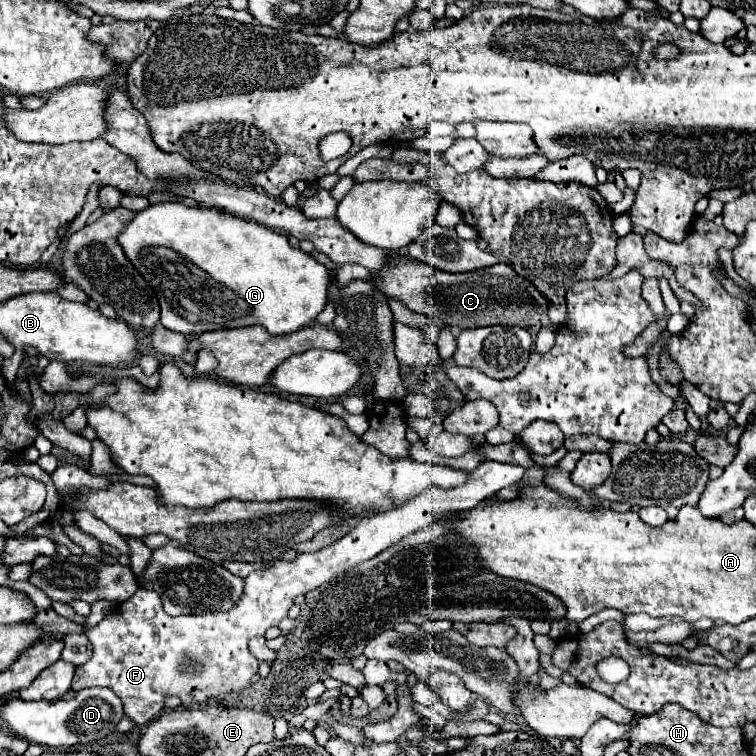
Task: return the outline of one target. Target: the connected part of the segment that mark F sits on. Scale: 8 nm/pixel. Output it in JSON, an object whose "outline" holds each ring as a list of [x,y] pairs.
{"outline":[[[486,459],[478,469],[472,471],[470,479],[456,489],[430,487],[398,509],[360,519],[348,535],[330,547],[314,553],[300,553],[290,563],[274,561],[270,569],[250,573],[246,577],[242,599],[226,613],[170,617],[164,613],[158,593],[140,587],[98,625],[86,627],[86,637],[94,647],[94,655],[88,663],[76,667],[72,689],[112,689],[122,699],[124,715],[136,727],[144,727],[148,721],[160,715],[164,709],[164,699],[170,695],[178,697],[184,707],[190,707],[192,703],[200,705],[212,699],[220,701],[234,691],[242,691],[258,673],[258,659],[250,653],[248,641],[262,637],[268,627],[278,625],[286,617],[296,595],[306,595],[332,577],[346,573],[356,563],[372,559],[402,537],[432,525],[444,513],[476,507],[480,501],[490,499],[496,491],[520,483],[524,475],[524,467]]]}

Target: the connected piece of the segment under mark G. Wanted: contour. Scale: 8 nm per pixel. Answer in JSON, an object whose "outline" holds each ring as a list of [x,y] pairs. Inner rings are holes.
{"outline":[[[156,203],[136,213],[126,231],[118,237],[126,257],[152,285],[160,301],[160,323],[184,335],[204,331],[264,325],[270,335],[286,335],[308,327],[328,303],[330,271],[312,255],[288,243],[286,235],[274,233],[254,221],[232,217],[220,209],[186,207],[182,203]],[[206,273],[218,283],[206,283]]]}

